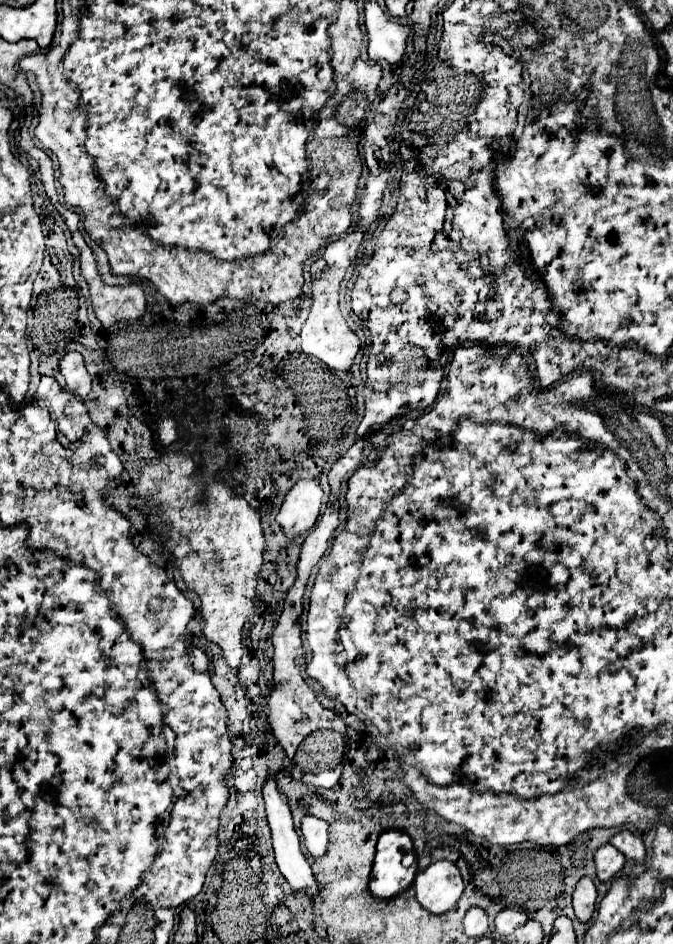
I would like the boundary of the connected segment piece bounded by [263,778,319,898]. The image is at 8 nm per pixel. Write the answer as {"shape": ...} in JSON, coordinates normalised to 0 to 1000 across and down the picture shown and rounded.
{"shape":[[[406,824],[397,826],[397,831],[391,833],[391,845],[394,845],[394,858],[397,858],[397,869],[400,869],[400,877],[403,877],[403,886],[406,886],[406,900],[409,900],[409,913],[418,922],[418,926],[423,928],[423,932],[429,934],[435,945],[453,945],[459,951],[468,951],[474,947],[474,939],[471,932],[462,924],[462,917],[456,913],[456,909],[447,903],[444,896],[444,886],[435,877],[435,867],[432,867],[432,858],[426,852],[426,845],[412,837],[412,831]]]}

